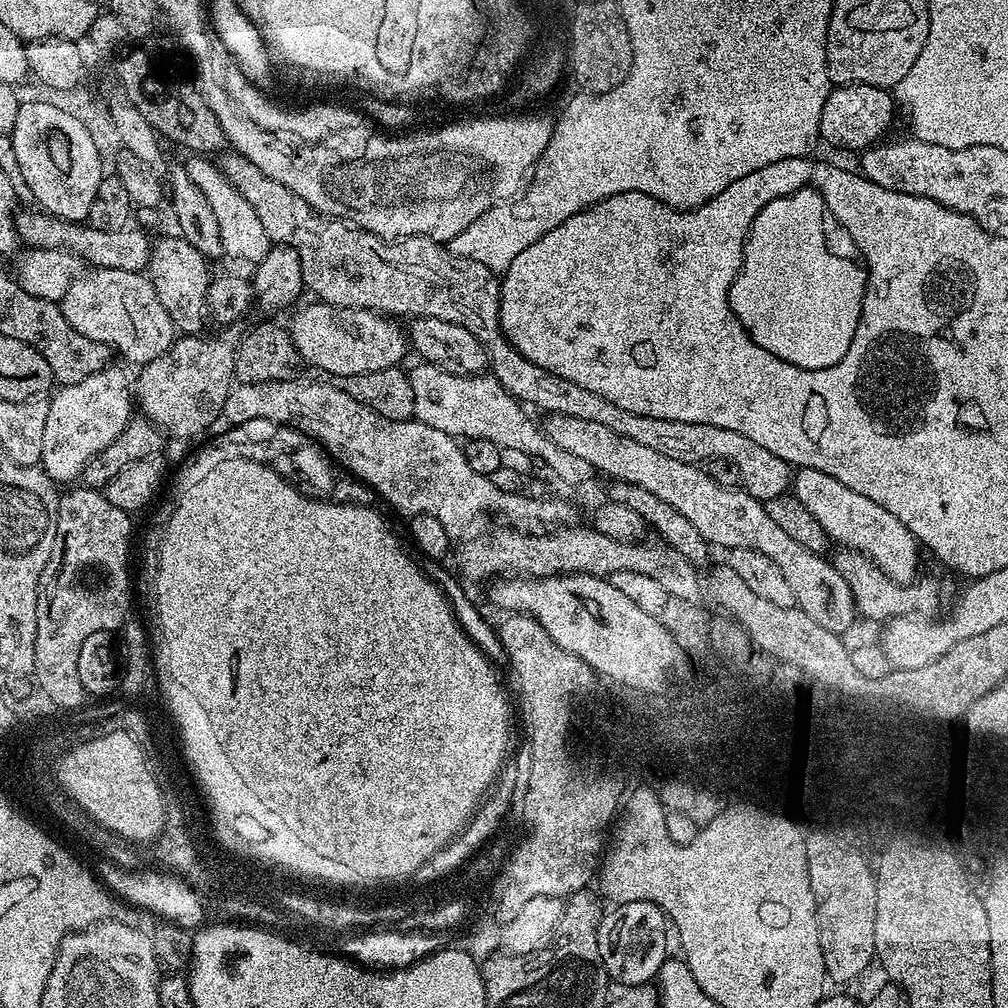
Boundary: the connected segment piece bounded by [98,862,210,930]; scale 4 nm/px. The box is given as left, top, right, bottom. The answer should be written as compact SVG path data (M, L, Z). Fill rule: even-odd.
M109 862L101 863L101 868L98 868L98 875L104 887L112 893L113 896L118 897L119 900L124 901L125 904L132 905L133 908L140 908L152 914L153 917L159 918L161 921L177 924L178 927L187 930L196 930L201 927L201 924L208 920L210 913L206 904L199 898L198 894L188 883L187 880L181 879L179 876L167 870L139 870L139 871L125 871L119 868L116 864Z

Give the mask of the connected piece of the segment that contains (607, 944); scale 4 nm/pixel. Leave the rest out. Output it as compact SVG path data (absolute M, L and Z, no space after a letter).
M627 900L625 904L613 907L613 912L605 911L600 921L600 953L604 959L604 968L608 972L609 981L620 983L620 986L644 986L649 982L655 981L660 974L660 967L664 965L665 960L669 959L670 952L668 952L668 936L670 932L670 924L666 919L666 913L656 905L652 900Z

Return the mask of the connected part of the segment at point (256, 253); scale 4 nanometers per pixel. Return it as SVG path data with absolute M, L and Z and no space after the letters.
M192 154L187 157L186 167L191 182L202 190L206 201L210 204L215 218L218 220L218 233L222 242L223 255L232 260L245 260L248 266L254 266L272 249L272 239L262 230L262 222L258 222L258 214L254 214L254 206L234 190L234 186L220 173L219 167L212 164L207 155Z

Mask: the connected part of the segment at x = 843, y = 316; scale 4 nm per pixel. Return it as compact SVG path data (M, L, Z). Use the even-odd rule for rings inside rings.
M809 186L794 194L774 198L774 202L770 202L766 206L762 206L762 210L758 210L758 214L748 231L748 236L744 240L744 257L740 263L738 274L728 291L728 305L732 307L732 313L736 316L736 320L748 333L748 339L751 343L762 346L762 350L770 350L770 354L774 354L799 368L822 370L842 362L842 358L850 350L850 342L854 342L854 330L858 326L858 318L862 314L864 288L867 284L868 274L863 263L858 259L856 243L850 238L850 234L846 234L843 226L828 213L824 197L815 188Z

